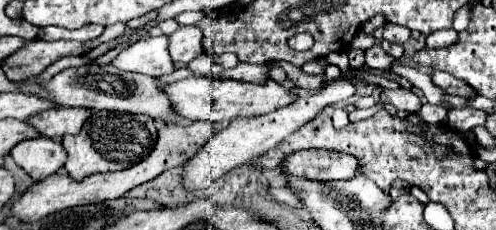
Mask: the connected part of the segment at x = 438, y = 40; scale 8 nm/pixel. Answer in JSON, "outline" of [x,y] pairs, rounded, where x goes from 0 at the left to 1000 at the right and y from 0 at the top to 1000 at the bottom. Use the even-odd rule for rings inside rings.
{"outline":[[[885,130],[885,139],[861,157],[861,200],[865,200],[865,209],[905,200],[905,191],[913,191],[913,183],[917,183],[917,174],[905,174],[905,165],[901,165],[901,130]]]}

